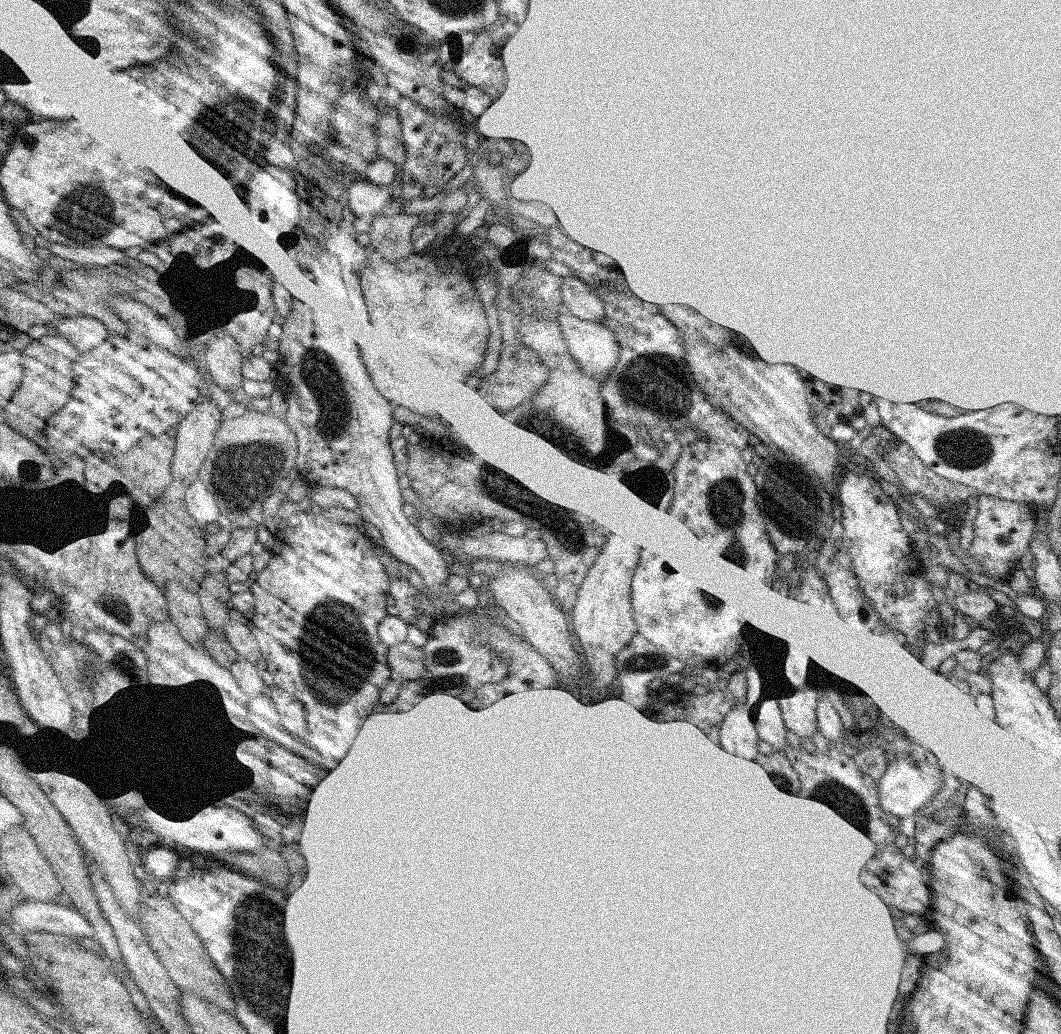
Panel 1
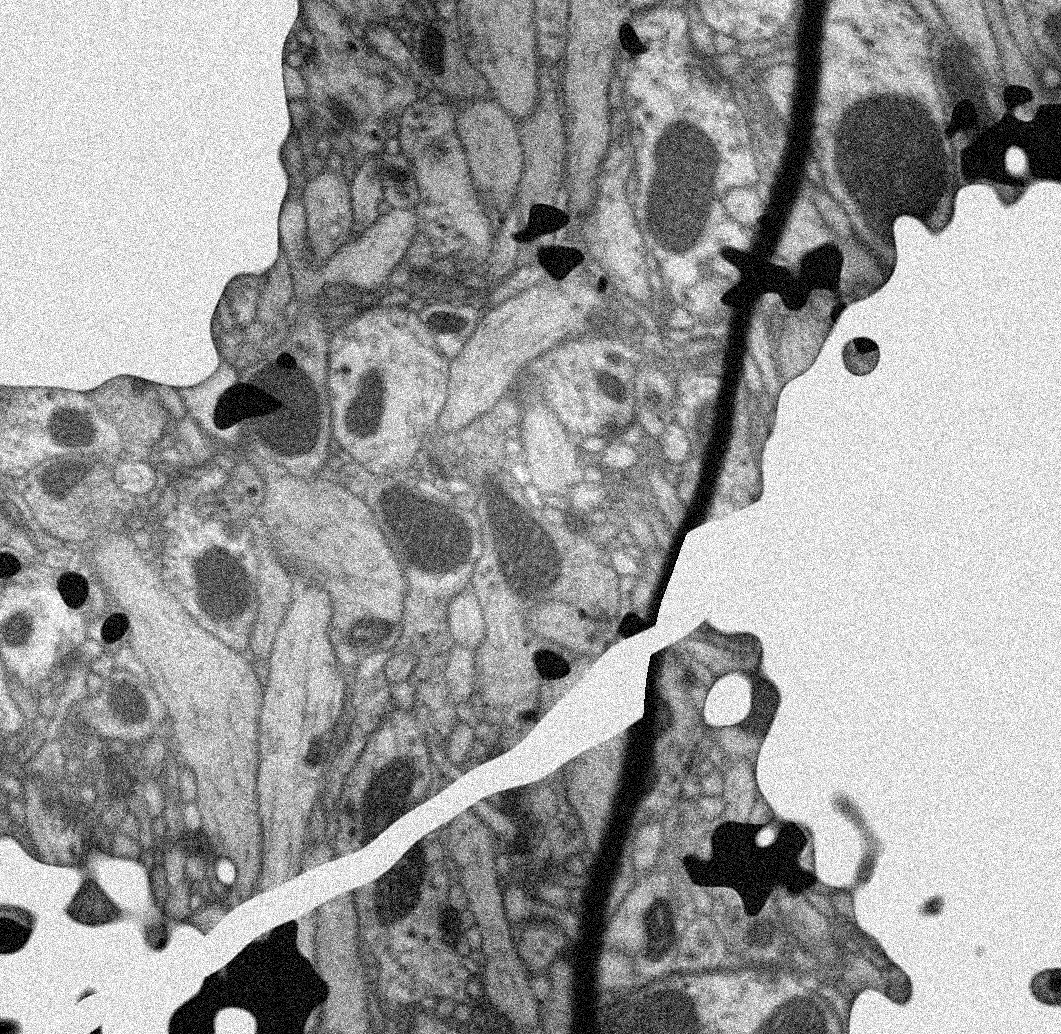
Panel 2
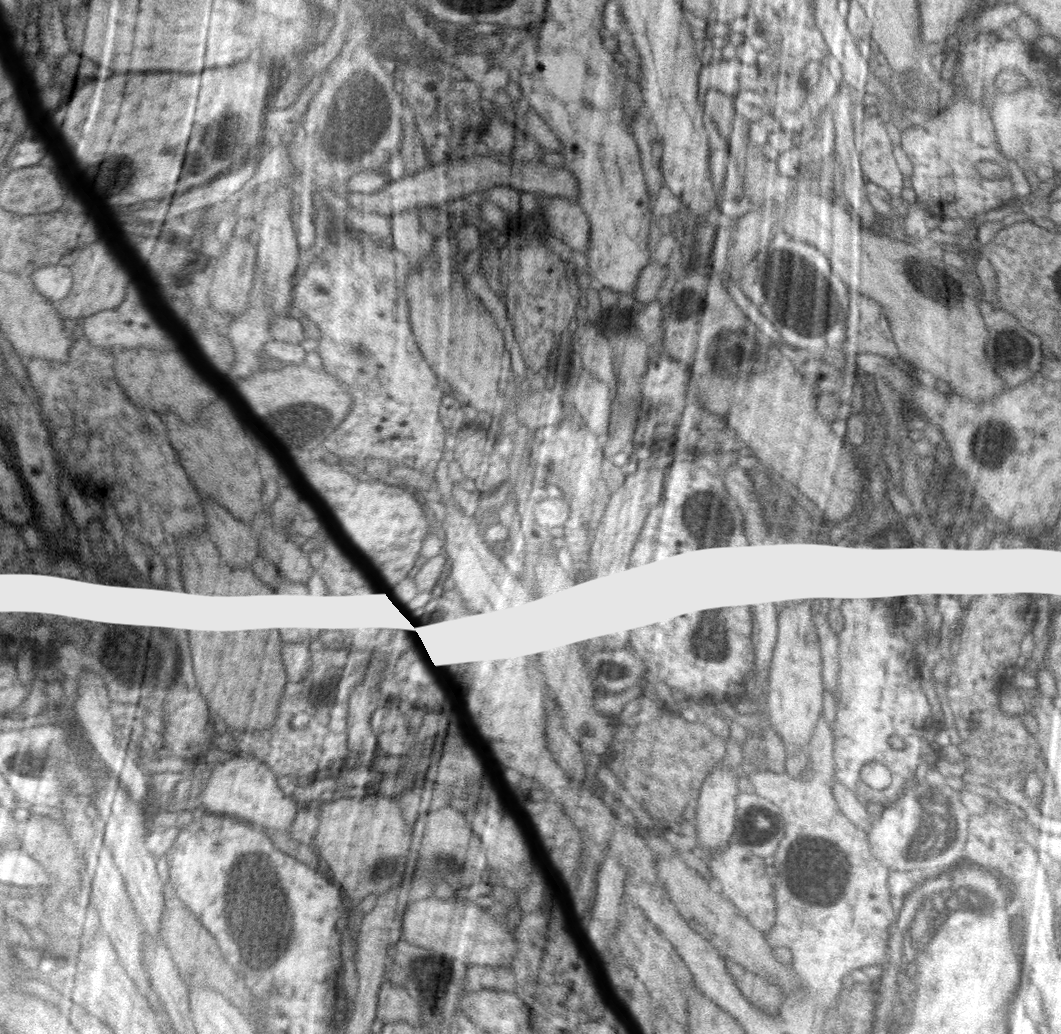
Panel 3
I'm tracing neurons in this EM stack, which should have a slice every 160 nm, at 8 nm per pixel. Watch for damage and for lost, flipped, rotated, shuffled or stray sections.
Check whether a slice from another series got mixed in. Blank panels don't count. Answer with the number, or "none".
none

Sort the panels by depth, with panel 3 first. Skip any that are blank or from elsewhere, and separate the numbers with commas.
3, 1, 2

